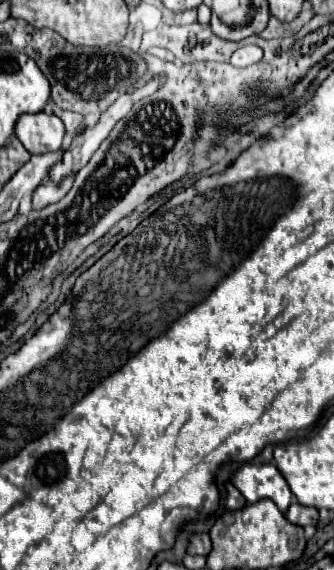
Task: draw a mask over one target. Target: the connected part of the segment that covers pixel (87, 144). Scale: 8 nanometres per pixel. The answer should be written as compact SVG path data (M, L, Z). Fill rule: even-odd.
M152 80L150 84L142 86L142 88L136 88L134 92L130 94L124 94L120 96L100 118L94 126L88 126L88 130L84 130L84 134L80 134L80 138L74 138L70 142L70 146L66 148L64 152L64 158L60 164L52 166L50 174L48 174L48 180L54 180L54 182L60 182L60 178L64 178L64 174L70 174L70 172L78 172L86 162L88 158L94 154L94 150L100 146L100 142L110 134L112 126L124 118L128 114L128 110L144 96L152 94L156 90L154 86L156 80Z

